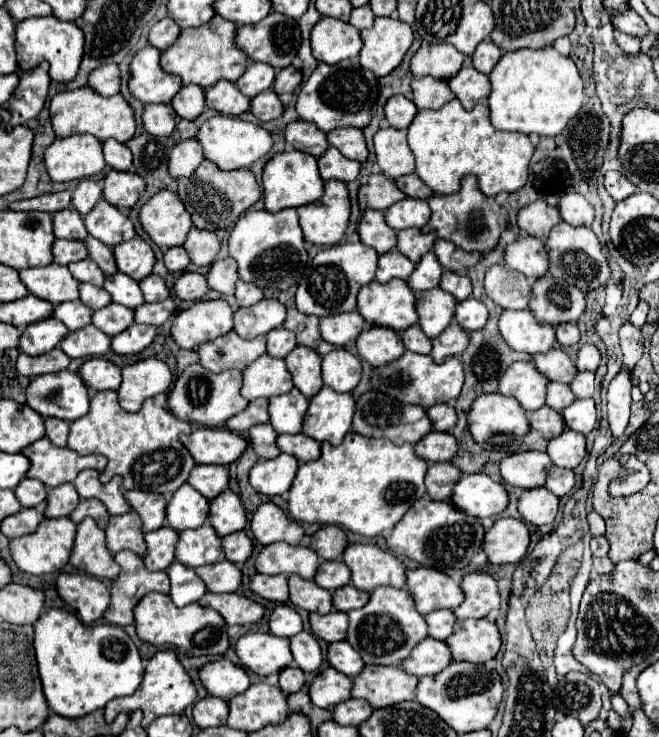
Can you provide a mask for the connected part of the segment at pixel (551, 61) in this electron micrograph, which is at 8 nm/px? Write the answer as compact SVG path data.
M551 45L535 51L519 49L503 53L489 79L493 85L489 95L491 123L501 131L537 133L541 137L559 135L579 113L585 97L577 65Z

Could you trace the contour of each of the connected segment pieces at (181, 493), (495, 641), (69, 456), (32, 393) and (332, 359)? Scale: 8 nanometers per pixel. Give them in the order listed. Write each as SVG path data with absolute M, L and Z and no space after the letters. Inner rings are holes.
M189 483L181 485L167 503L167 523L175 531L195 529L205 523L209 515L209 501Z
M465 619L455 623L453 635L445 641L451 647L455 661L491 661L501 647L501 633L487 619Z
M47 437L27 445L21 453L31 461L27 477L39 479L51 489L75 481L77 473L83 469L103 471L107 465L103 455L79 455L67 447L51 445Z
M71 371L35 377L27 387L27 405L43 417L77 421L89 411L89 387Z
M333 349L323 357L323 381L337 393L351 393L363 375L361 361L345 349Z

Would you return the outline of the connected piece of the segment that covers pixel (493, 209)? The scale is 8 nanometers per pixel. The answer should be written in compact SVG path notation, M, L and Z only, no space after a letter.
M467 175L461 181L459 193L453 195L433 195L429 197L429 207L431 207L431 219L425 229L435 231L441 239L453 241L457 247L465 251L489 251L497 245L499 235L505 229L507 217L501 211L501 207L495 203L493 197L483 195L483 191L477 185L475 175Z

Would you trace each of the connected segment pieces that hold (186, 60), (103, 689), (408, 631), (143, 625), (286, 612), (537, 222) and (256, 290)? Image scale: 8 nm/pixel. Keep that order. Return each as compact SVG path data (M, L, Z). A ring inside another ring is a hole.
M215 15L209 25L181 29L179 39L169 49L163 51L161 67L167 73L179 75L183 79L183 85L195 83L195 85L201 85L207 89L209 85L215 85L219 79L237 81L243 75L243 71L247 69L249 57L245 55L243 49L237 47L235 35L237 35L237 25L223 19L221 15ZM197 81L215 81L215 83L197 83Z
M47 609L35 623L35 655L49 709L77 719L109 699L131 695L143 679L143 661L129 635L117 625L83 625L77 615L63 609Z
M379 587L371 593L369 603L363 609L355 609L349 613L347 641L367 665L401 667L411 649L425 637L429 637L427 621L421 613L417 613L413 595L407 589Z
M149 593L145 595L137 607L135 607L135 627L137 635L155 645L169 645L169 647L181 647L189 655L225 655L229 649L229 637L227 637L227 623L219 613L211 611L209 607L201 607L199 603L189 603L185 607L177 607L169 595L161 593Z
M279 605L271 613L269 627L271 627L271 633L273 635L293 637L293 635L297 635L303 629L303 623L301 623L301 617L297 615L295 609L291 609L289 605Z
M533 201L525 205L517 215L517 225L521 231L545 241L551 229L561 221L561 213L557 207L547 205L545 201Z
M237 281L235 297L237 297L237 303L241 307L251 307L251 305L255 305L255 303L259 303L263 299L263 289L259 285L255 285L255 283Z

